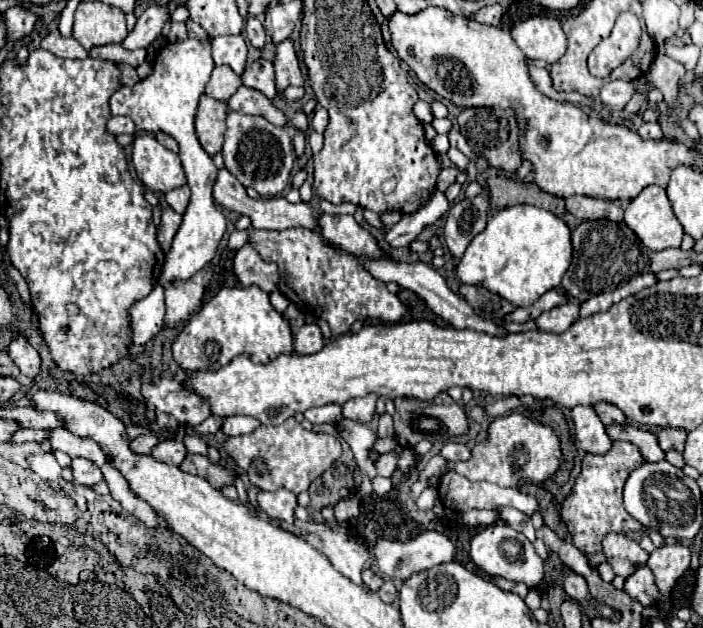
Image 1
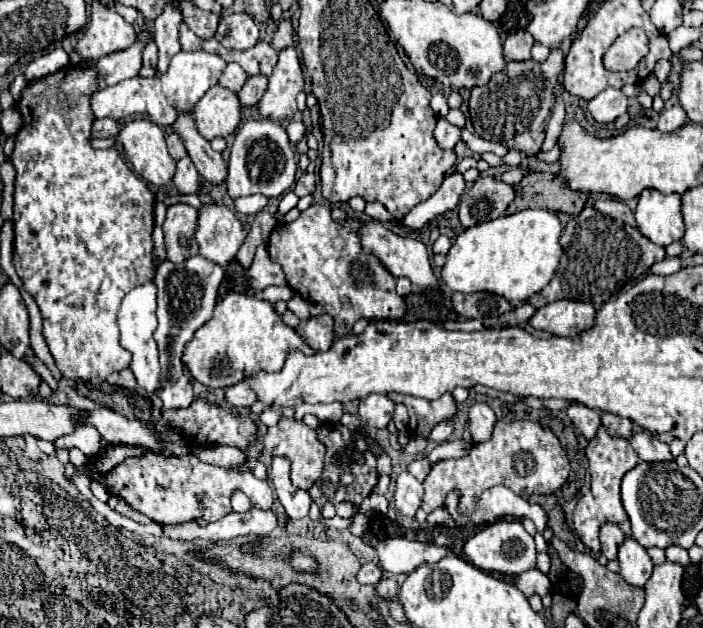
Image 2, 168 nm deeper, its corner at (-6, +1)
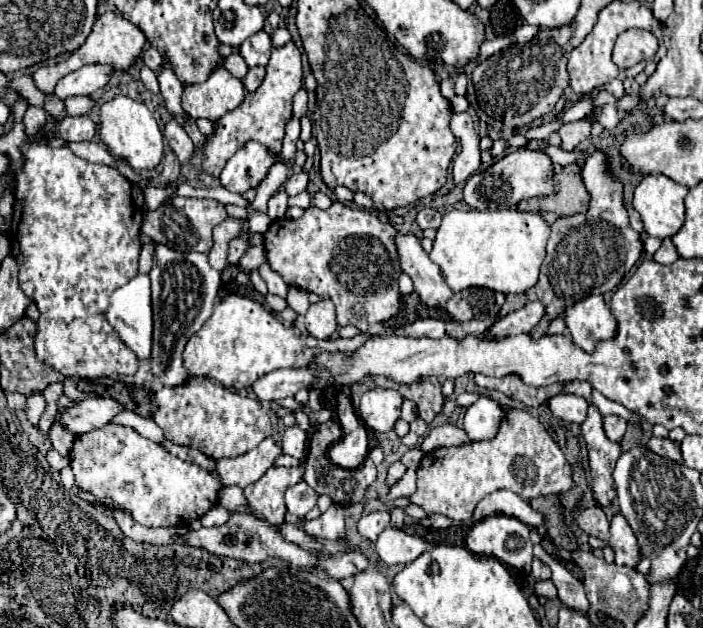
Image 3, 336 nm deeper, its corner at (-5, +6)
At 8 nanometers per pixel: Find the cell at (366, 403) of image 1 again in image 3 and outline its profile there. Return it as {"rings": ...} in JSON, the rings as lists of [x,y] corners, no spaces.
{"rings":[[[373,388],[361,396],[359,414],[369,428],[389,432],[401,416],[401,402],[403,396],[399,396],[397,390]]]}

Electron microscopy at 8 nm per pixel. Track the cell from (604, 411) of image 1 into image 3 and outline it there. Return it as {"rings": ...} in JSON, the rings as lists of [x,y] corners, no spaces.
{"rings":[[[605,416],[603,418],[603,428],[605,428],[605,434],[607,434],[609,440],[621,442],[621,438],[627,430],[627,422],[623,418],[617,418],[617,416]]]}

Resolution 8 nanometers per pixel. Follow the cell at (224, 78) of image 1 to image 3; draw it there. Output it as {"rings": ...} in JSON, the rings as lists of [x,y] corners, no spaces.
{"rings":[[[233,54],[233,56],[227,56],[225,58],[225,64],[223,64],[235,78],[245,78],[249,66],[245,64],[245,60],[241,58],[241,54]]]}

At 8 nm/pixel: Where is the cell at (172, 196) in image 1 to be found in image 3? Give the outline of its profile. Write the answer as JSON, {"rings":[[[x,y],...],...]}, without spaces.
{"rings":[[[171,118],[171,120],[165,124],[163,134],[165,134],[165,140],[169,142],[171,150],[177,154],[179,162],[181,162],[181,164],[189,162],[189,158],[193,156],[193,142],[191,142],[187,130],[183,128],[183,124],[181,124],[179,120]]]}

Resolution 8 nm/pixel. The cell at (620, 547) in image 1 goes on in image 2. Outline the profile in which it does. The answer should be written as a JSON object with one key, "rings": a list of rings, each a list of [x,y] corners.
{"rings":[[[606,523],[602,525],[602,531],[600,531],[600,543],[602,543],[602,555],[608,559],[608,561],[614,561],[618,559],[618,547],[626,541],[626,535],[622,533],[622,529],[614,523]]]}

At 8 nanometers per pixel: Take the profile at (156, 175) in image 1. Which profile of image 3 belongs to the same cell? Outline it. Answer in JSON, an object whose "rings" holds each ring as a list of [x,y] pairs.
{"rings":[[[115,96],[99,108],[99,124],[97,132],[101,142],[109,148],[109,152],[121,160],[125,160],[135,172],[153,170],[163,158],[163,134],[143,102],[131,100],[129,96]]]}

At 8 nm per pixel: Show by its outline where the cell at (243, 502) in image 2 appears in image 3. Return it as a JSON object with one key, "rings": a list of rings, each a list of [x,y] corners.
{"rings":[[[265,438],[257,448],[253,448],[243,456],[217,460],[217,472],[223,484],[227,486],[237,484],[245,488],[257,482],[257,478],[261,478],[261,474],[265,474],[265,470],[273,466],[279,454],[281,454],[281,444],[277,444],[273,438]]]}

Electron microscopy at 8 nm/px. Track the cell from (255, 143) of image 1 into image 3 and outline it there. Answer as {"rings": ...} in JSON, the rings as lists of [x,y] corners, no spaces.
{"rings":[[[247,142],[227,160],[219,180],[229,192],[243,194],[249,188],[257,188],[263,182],[269,166],[279,160],[279,154],[269,154],[269,150],[265,150],[265,146],[259,142]]]}

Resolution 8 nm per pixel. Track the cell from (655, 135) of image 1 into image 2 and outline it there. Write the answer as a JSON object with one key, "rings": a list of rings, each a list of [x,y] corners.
{"rings":[[[674,105],[674,107],[670,107],[670,109],[660,111],[656,129],[662,131],[662,133],[672,133],[672,131],[676,131],[678,127],[682,127],[684,123],[686,123],[686,113],[682,111],[680,105]]]}

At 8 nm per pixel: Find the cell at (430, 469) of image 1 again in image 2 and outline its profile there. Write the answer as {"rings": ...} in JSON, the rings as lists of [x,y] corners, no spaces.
{"rings":[[[422,457],[422,459],[416,459],[416,461],[412,461],[410,465],[408,465],[408,473],[412,473],[418,481],[424,481],[426,479],[426,475],[430,473],[430,469],[432,469],[432,463],[428,463],[428,459],[426,457]]]}

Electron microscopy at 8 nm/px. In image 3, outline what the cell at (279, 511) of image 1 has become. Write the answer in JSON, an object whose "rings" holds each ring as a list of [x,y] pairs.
{"rings":[[[109,424],[101,430],[77,434],[69,452],[69,462],[75,474],[75,488],[79,492],[91,492],[103,508],[127,510],[131,518],[143,526],[187,526],[191,520],[201,518],[209,508],[217,504],[217,492],[221,488],[219,474],[205,472],[197,464],[179,460],[177,456],[163,450],[159,444],[143,438],[129,426]]]}

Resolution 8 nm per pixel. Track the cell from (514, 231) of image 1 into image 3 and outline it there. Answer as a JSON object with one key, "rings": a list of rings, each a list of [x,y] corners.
{"rings":[[[451,210],[437,228],[429,258],[439,266],[453,292],[465,288],[489,288],[503,294],[525,292],[537,284],[549,224],[541,214],[519,210]]]}

